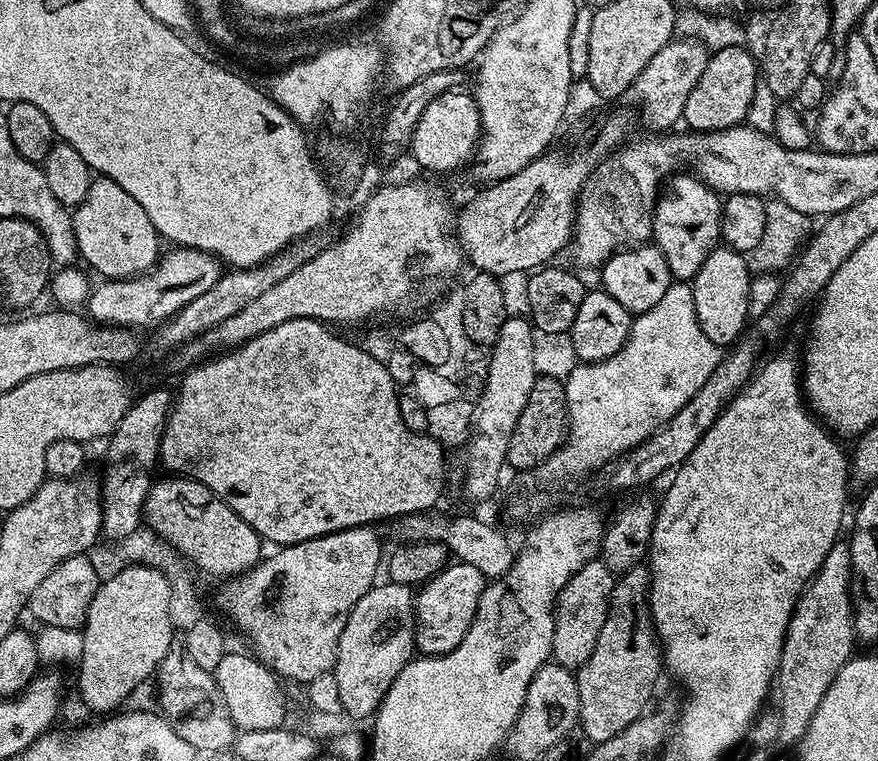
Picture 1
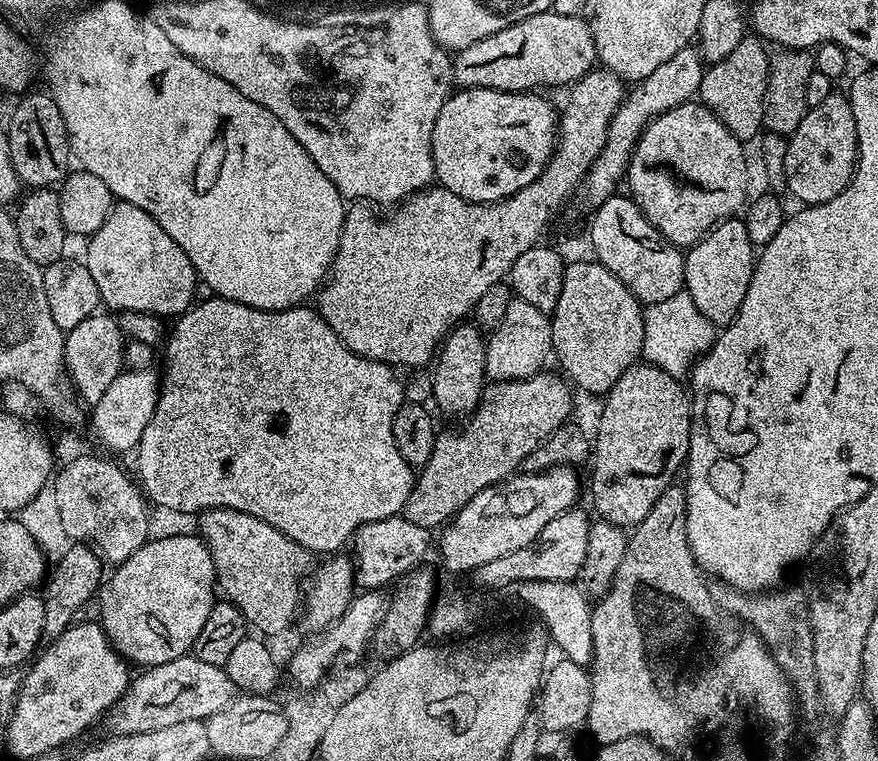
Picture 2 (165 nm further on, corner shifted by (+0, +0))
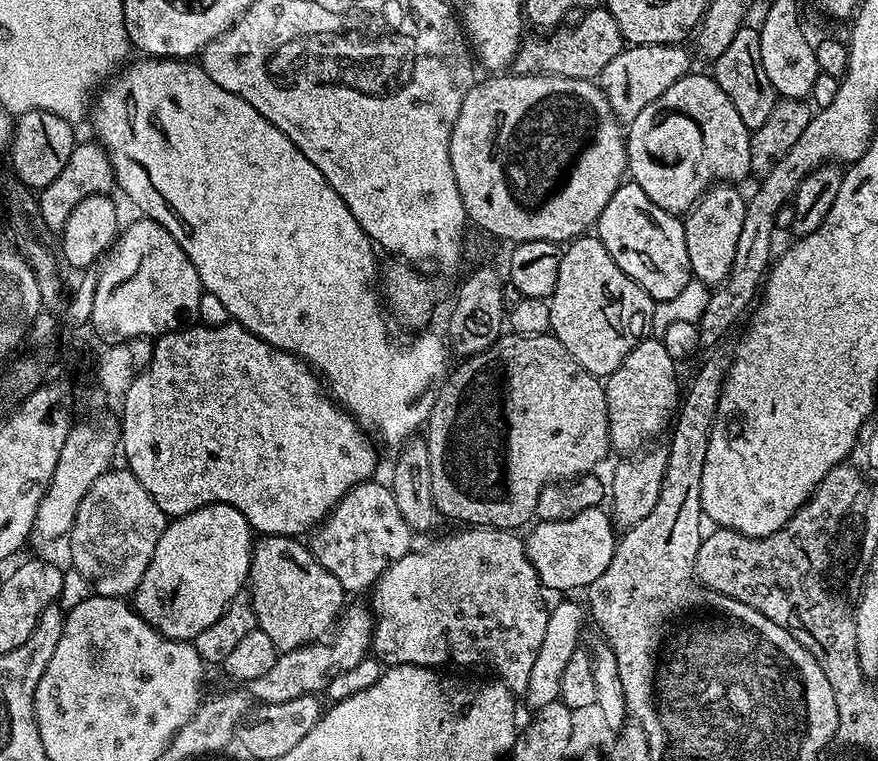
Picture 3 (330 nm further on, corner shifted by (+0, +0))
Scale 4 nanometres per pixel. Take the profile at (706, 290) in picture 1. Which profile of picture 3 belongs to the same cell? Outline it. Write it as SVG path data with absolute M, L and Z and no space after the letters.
M728 182L712 185L683 217L686 254L690 254L690 270L695 279L709 286L721 284L730 272L730 262L734 262L734 250L738 246L738 237L742 231L742 218L746 218L746 196L736 188L739 187Z

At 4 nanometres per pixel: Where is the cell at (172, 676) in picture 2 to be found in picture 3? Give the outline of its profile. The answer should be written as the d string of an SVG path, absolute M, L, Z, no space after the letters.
M351 604L341 611L330 633L332 644L317 642L279 653L267 674L262 674L262 678L254 678L254 682L246 685L247 695L260 704L281 704L290 702L290 698L324 694L327 693L330 682L338 678L338 674L358 666L358 662L369 655L374 621L371 611L365 605L363 608L360 604Z

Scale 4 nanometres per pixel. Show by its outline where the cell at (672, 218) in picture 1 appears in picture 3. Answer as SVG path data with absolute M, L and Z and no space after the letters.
M684 76L666 94L654 98L638 118L634 118L626 128L628 146L628 166L631 183L646 190L646 198L664 214L686 214L700 200L700 197L714 184L740 182L750 176L750 142L752 132L742 122L734 102L726 98L722 86L711 76Z

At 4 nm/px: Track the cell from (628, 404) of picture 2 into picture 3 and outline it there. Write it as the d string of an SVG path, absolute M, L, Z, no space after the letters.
M645 338L634 346L634 350L630 350L630 354L626 354L626 358L622 358L622 366L606 378L604 393L608 407L608 442L613 453L639 453L655 441L652 439L664 427L664 431L669 427L682 394L676 386L676 368L677 361L666 350L663 339Z

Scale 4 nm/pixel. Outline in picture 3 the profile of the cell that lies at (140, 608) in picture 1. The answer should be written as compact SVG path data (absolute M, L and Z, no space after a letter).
M207 504L185 516L177 516L165 527L158 546L154 546L154 558L142 574L134 593L136 613L150 626L154 626L171 640L195 641L206 626L218 622L226 606L245 587L252 561L254 529L234 506L229 504Z

